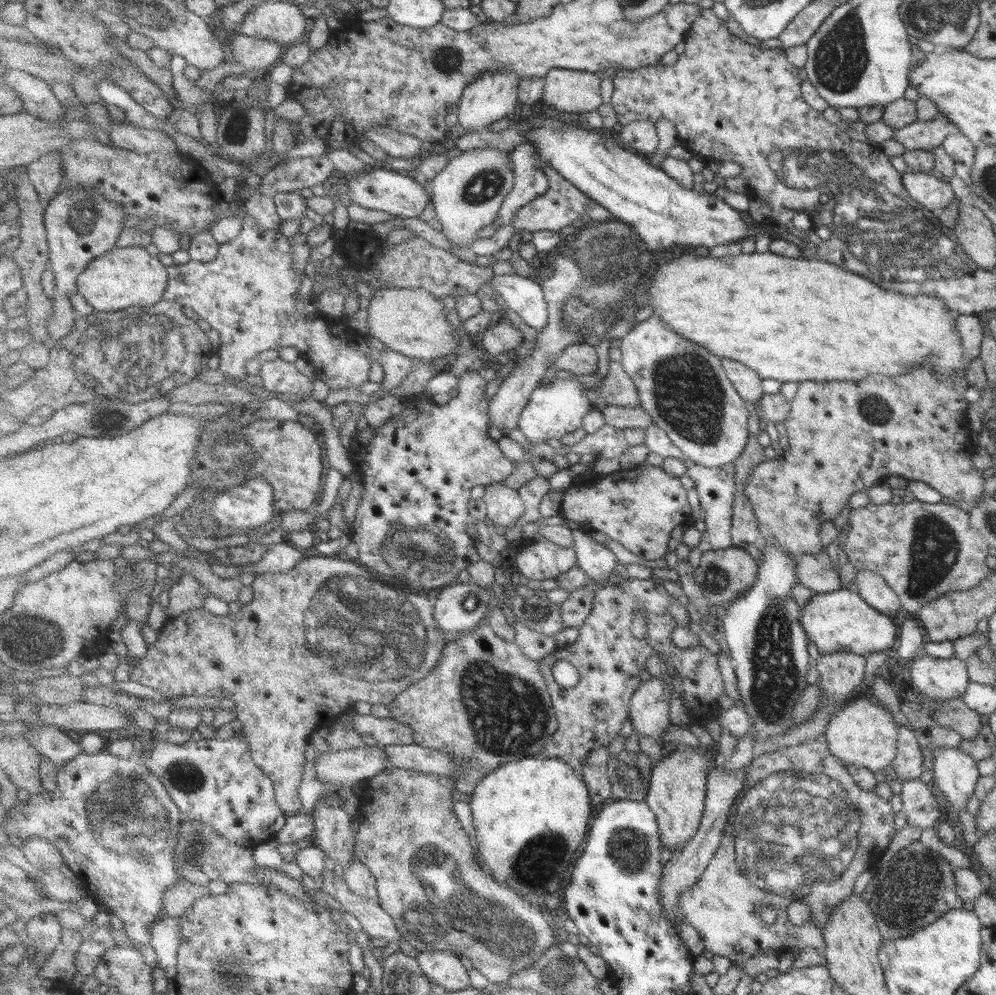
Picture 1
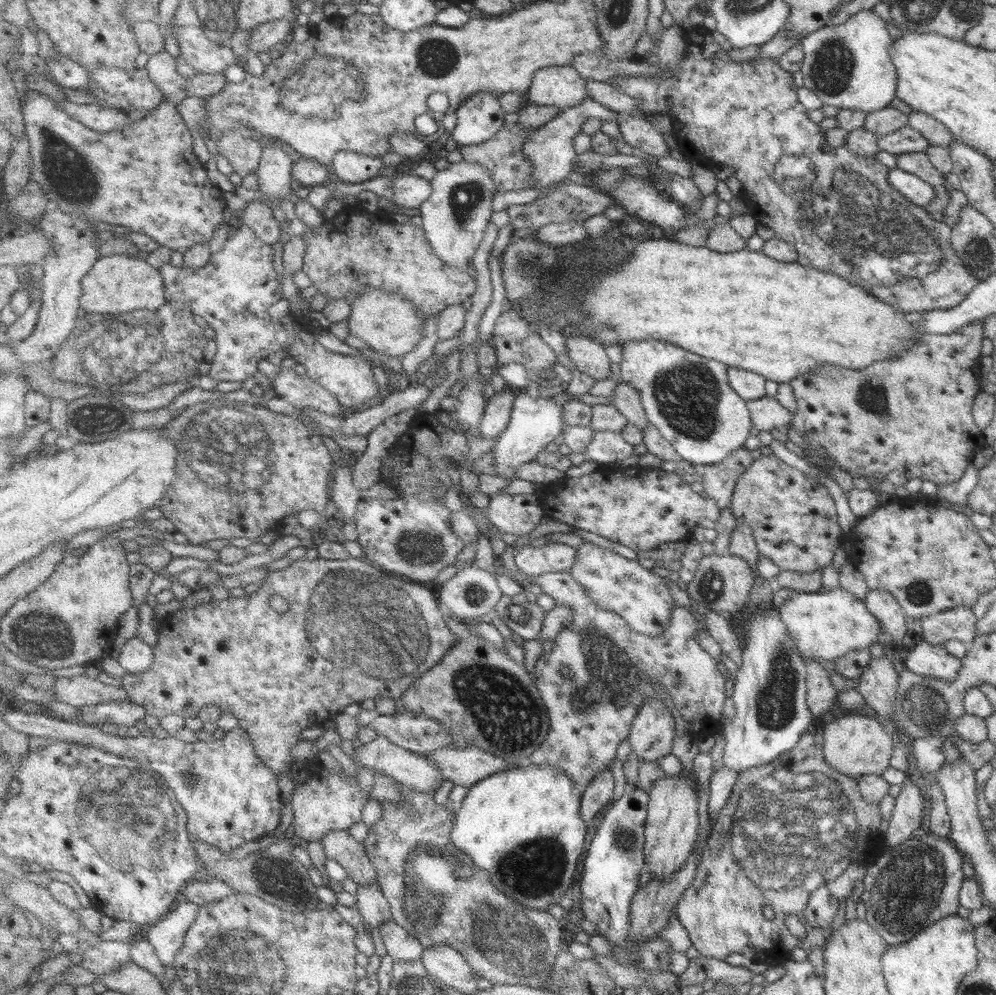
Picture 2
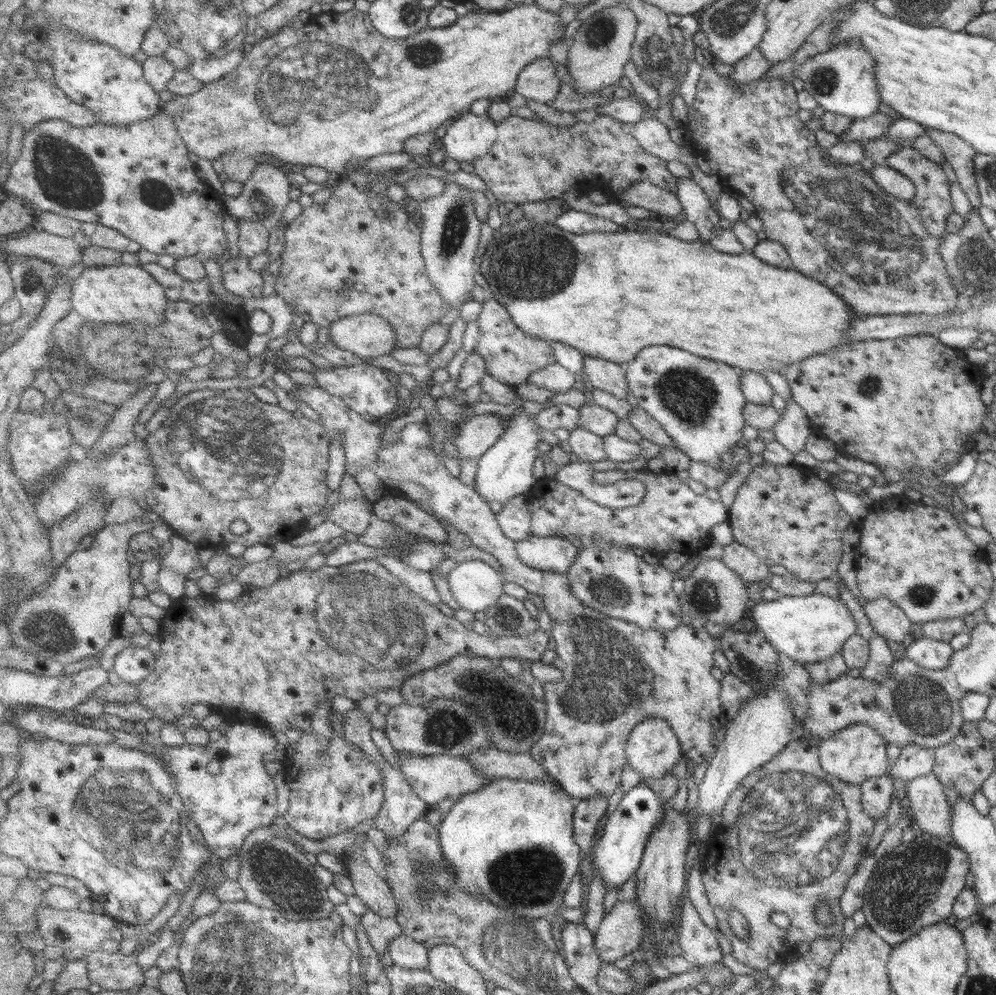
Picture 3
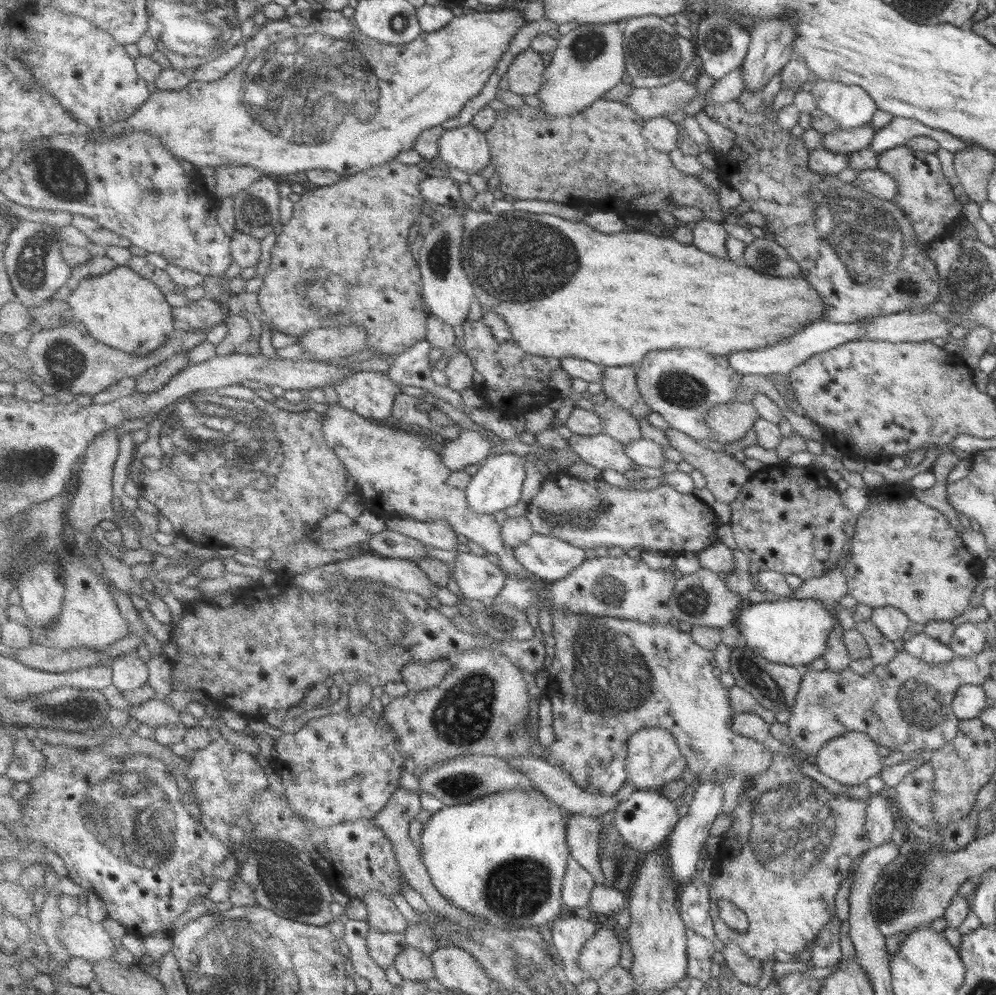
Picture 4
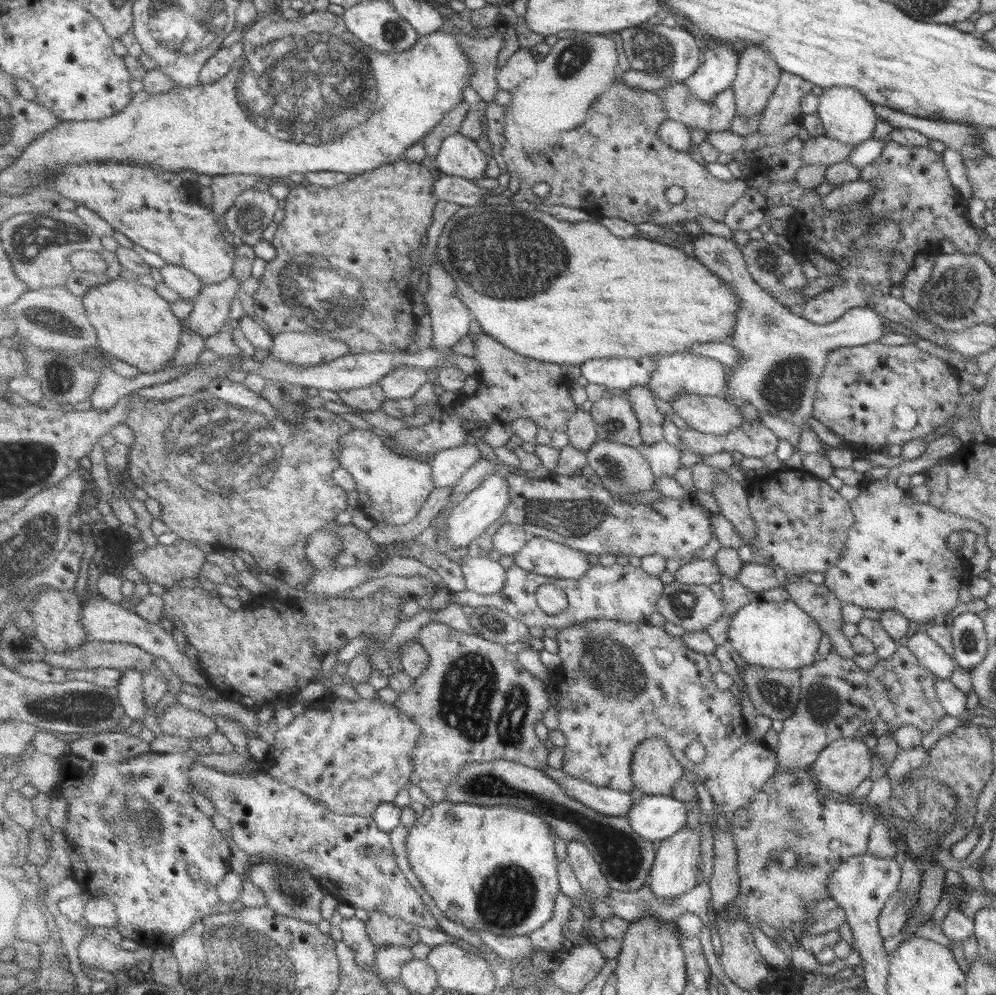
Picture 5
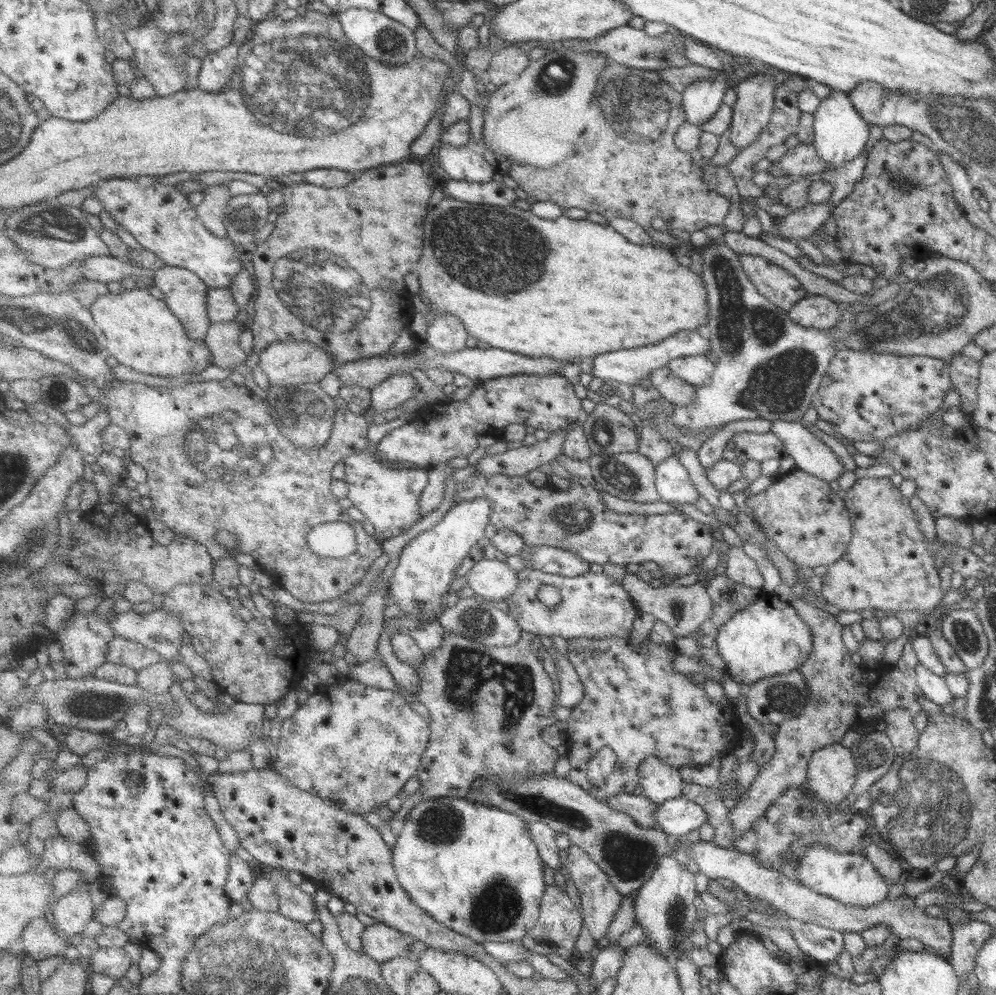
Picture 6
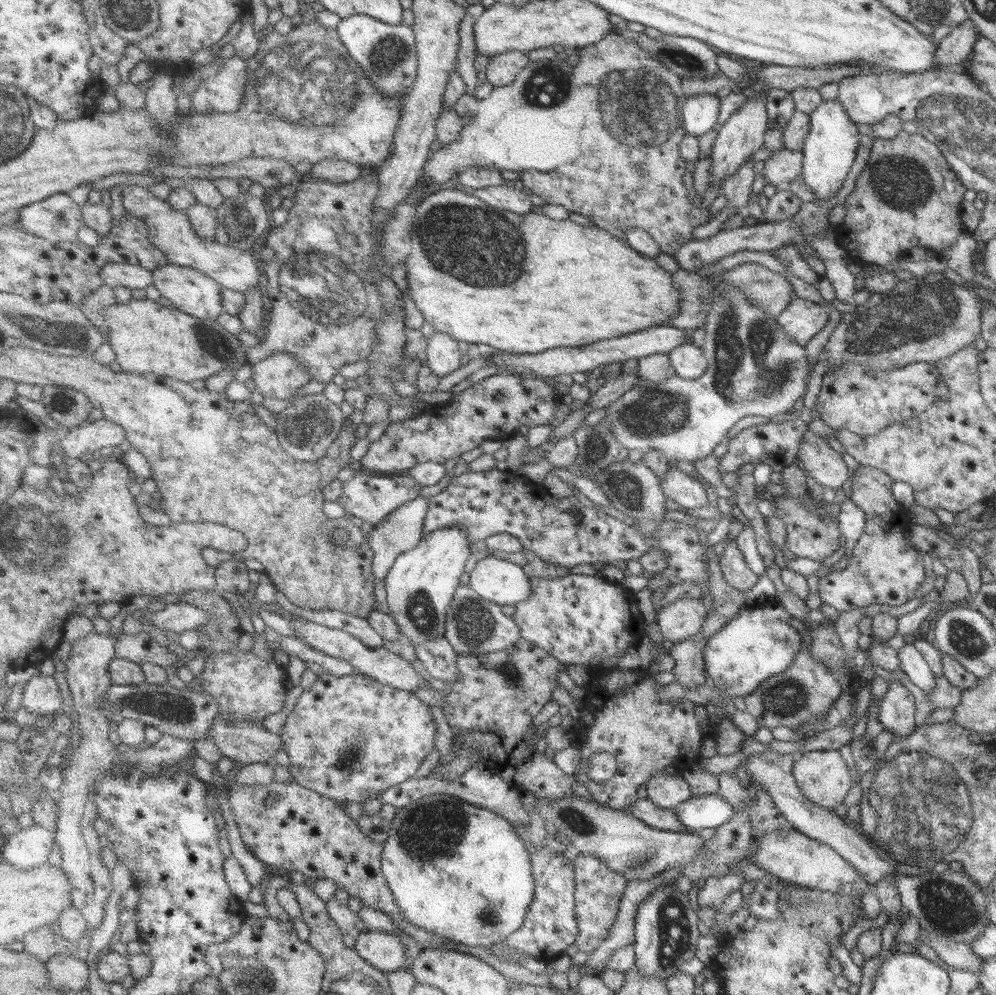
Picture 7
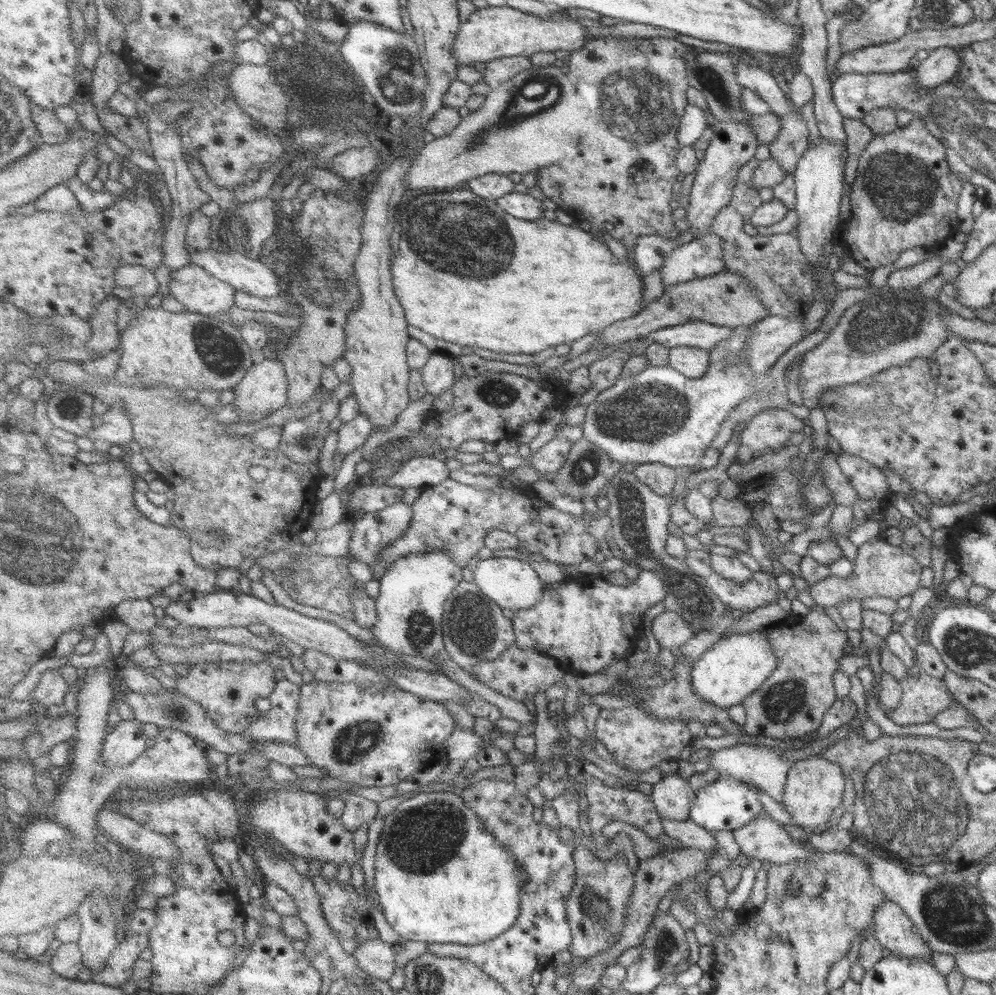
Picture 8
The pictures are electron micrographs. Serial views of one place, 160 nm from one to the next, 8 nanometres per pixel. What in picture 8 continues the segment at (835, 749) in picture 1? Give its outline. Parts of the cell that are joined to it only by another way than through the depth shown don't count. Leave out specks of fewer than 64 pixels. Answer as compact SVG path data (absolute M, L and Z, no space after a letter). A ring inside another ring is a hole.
M814 756L796 761L787 772L787 781L783 792L785 809L794 820L808 831L817 831L829 822L832 812L842 805L845 776L838 763L830 759Z

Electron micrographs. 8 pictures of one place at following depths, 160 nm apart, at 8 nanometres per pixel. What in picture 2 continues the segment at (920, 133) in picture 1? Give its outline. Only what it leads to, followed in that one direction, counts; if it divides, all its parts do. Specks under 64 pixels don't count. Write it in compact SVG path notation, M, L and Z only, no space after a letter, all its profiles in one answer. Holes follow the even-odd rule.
M904 126L894 133L883 135L878 138L877 144L879 151L885 151L895 156L905 153L924 153L930 146L926 138L908 126Z

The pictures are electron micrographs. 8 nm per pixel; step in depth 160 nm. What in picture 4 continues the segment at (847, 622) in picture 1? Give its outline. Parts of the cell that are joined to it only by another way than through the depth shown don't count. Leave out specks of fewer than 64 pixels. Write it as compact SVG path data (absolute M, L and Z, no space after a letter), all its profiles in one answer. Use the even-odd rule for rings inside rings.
M781 598L777 602L762 602L760 604L747 603L744 610L738 613L735 621L736 627L742 634L742 644L756 656L762 656L770 662L786 664L803 669L810 665L814 660L823 657L826 646L826 639L834 629L834 618L824 610L824 606L816 599L795 599Z

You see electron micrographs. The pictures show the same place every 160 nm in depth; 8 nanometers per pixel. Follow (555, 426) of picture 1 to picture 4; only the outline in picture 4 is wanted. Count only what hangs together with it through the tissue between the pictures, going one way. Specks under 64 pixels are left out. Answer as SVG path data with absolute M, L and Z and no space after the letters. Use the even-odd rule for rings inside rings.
M502 453L488 457L485 462L474 470L475 477L465 490L471 507L481 515L496 514L500 510L508 510L522 502L524 482L526 482L526 460L523 456L513 453Z

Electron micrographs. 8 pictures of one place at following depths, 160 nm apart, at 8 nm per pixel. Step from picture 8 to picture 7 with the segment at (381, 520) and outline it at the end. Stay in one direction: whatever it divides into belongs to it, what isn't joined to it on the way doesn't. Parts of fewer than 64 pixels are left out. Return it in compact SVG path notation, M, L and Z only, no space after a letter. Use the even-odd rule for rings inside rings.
M418 497L416 500L403 504L392 516L387 518L384 524L377 524L371 531L369 541L375 550L373 571L377 578L385 584L400 555L414 550L423 541L430 507L431 497Z

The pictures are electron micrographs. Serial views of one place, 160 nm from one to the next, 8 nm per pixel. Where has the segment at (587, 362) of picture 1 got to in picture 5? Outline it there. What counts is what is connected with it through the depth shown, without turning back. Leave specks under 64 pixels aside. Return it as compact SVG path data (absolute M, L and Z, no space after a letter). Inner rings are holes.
M641 384L633 386L625 392L627 392L629 400L634 406L634 411L637 412L638 418L641 420L641 433L645 443L655 445L666 441L664 428L662 427L665 415L656 406L655 394L651 387Z

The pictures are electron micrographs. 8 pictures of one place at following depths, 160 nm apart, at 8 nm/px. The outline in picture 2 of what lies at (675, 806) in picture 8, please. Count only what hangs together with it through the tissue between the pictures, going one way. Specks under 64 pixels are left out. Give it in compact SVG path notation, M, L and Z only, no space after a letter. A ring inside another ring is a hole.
M647 698L633 725L629 741L640 762L674 754L676 718L662 699Z

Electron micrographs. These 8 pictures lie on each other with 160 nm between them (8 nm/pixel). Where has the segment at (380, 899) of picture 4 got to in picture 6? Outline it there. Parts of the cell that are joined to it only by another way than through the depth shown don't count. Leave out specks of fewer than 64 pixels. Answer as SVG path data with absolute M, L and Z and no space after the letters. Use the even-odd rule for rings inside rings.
M382 921L367 927L363 934L363 945L364 952L382 964L400 957L420 961L429 949L425 942L414 938L414 935L406 934Z

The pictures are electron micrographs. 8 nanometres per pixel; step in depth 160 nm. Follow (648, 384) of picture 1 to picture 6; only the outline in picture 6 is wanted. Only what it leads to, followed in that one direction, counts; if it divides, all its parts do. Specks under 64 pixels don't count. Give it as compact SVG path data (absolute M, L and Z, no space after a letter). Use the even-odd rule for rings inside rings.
M704 354L686 356L671 361L669 367L694 386L708 386L714 378L717 365Z

